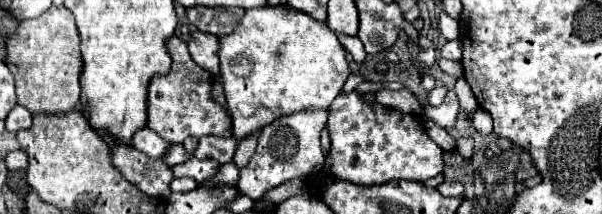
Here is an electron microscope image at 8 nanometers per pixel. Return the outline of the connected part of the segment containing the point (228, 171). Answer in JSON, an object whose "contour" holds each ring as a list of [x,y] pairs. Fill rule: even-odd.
{"contour":[[[229,162],[229,164],[223,164],[223,166],[219,168],[217,176],[215,176],[213,180],[205,182],[205,186],[219,186],[219,184],[231,184],[231,186],[235,186],[237,178],[239,178],[237,166],[233,166],[233,162]]]}

